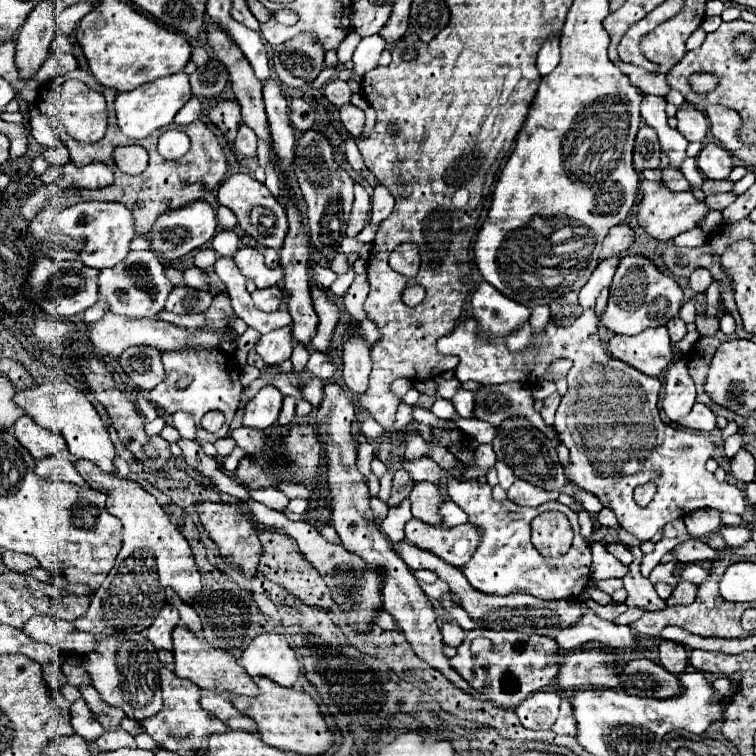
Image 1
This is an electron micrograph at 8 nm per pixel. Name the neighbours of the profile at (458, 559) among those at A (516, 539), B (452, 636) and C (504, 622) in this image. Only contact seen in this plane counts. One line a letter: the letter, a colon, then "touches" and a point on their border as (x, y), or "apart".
A: touches (478, 544)
B: apart
C: touches (431, 552)

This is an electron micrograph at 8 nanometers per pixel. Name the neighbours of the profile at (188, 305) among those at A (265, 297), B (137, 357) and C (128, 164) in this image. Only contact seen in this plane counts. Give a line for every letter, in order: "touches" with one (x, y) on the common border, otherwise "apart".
A: apart
B: apart
C: apart

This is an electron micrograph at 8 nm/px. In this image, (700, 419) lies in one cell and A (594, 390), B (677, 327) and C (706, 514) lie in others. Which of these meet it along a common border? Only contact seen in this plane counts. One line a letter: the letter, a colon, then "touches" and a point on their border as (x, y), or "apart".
A: touches (693, 430)
B: apart
C: apart

